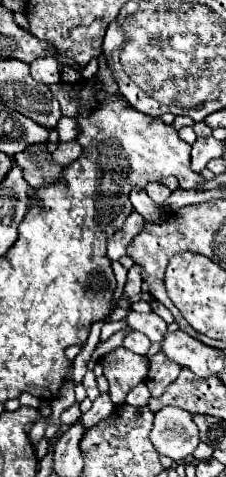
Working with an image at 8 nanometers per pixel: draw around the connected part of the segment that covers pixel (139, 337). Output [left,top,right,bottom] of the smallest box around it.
[123,331,151,355]

